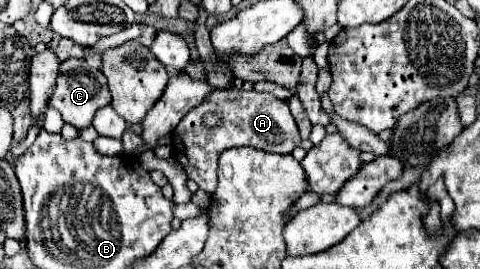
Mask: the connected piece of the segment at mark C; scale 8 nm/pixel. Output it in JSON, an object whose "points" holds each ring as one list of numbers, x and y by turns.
{"points":[[67,59,59,67,59,77,55,83,55,91,49,97,49,105,55,107,65,123,75,125,77,129,83,129,91,125,91,119,99,107,105,107,111,103,111,93,107,89,105,77,101,75,99,69,89,67,83,59]]}

